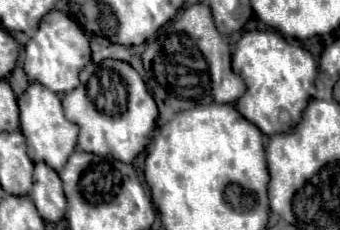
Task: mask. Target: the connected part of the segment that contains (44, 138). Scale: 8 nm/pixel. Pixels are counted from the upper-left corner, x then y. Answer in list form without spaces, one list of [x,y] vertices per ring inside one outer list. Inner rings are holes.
[[[30,84],[26,88],[26,92],[18,98],[18,106],[20,106],[20,128],[22,128],[22,134],[26,136],[30,156],[34,160],[46,162],[56,172],[62,170],[66,160],[70,158],[70,154],[76,148],[78,126],[72,124],[70,120],[66,120],[58,94],[50,92],[42,84]]]

